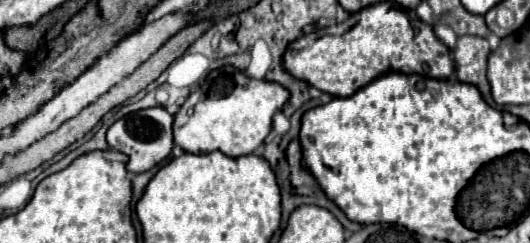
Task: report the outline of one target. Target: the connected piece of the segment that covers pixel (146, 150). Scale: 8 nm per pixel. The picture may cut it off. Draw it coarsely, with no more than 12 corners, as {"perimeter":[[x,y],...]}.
{"perimeter":[[164,107],[118,119],[106,139],[128,155],[128,173],[172,153],[174,117]]}

